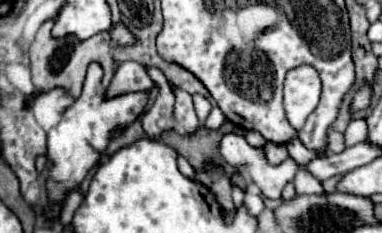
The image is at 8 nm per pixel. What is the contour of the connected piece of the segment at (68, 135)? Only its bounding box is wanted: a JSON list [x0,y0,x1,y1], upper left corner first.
[46,62,150,216]

